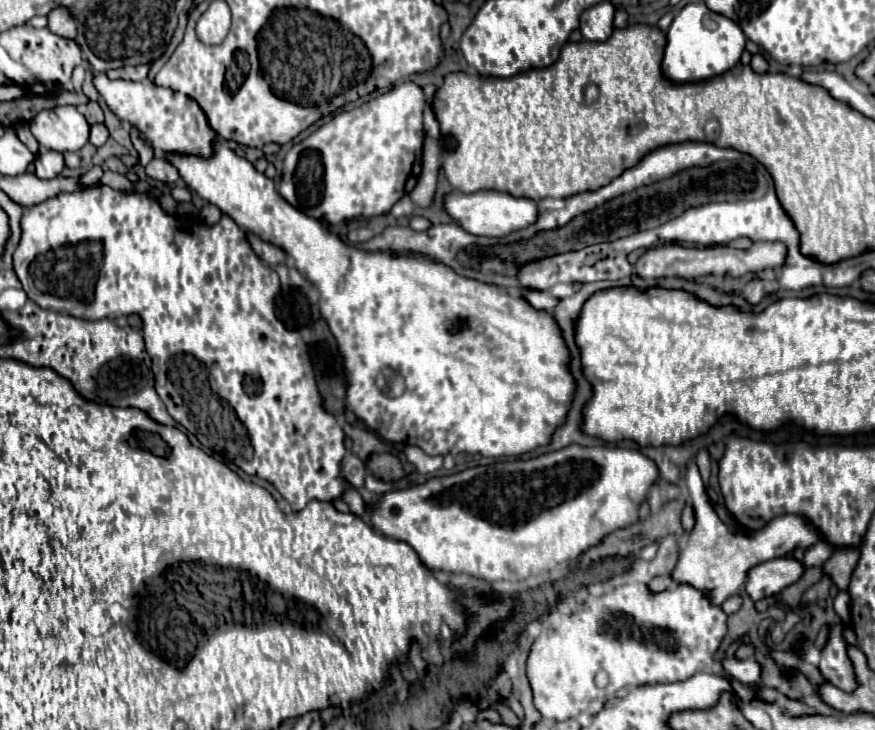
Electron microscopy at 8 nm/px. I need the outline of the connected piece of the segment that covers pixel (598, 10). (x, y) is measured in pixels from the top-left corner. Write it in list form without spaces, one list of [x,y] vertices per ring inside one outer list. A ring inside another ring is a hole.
[[[610,1],[596,3],[580,15],[580,33],[590,41],[606,41],[612,33],[614,7]]]

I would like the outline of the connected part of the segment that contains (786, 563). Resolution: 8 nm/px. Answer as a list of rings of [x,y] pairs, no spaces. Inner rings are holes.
[[[780,557],[780,559],[764,561],[748,571],[744,589],[752,601],[758,601],[780,593],[784,587],[798,581],[802,573],[804,573],[802,563],[798,563],[796,559]]]

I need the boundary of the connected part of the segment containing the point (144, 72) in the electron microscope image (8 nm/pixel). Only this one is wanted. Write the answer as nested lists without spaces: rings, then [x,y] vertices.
[[[138,65],[138,67],[122,67],[108,71],[110,79],[130,79],[130,81],[144,81],[148,77],[150,65]]]

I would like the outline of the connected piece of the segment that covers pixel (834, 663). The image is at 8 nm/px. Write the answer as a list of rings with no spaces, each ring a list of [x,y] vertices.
[[[830,625],[828,639],[820,649],[818,665],[826,683],[832,683],[838,689],[854,691],[858,687],[852,661],[848,657],[848,645],[842,637],[842,625]]]

